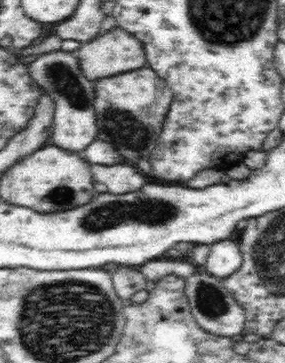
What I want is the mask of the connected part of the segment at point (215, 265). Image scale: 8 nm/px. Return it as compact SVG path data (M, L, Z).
M224 239L210 245L209 255L201 270L218 278L229 277L241 267L242 255L237 241Z

